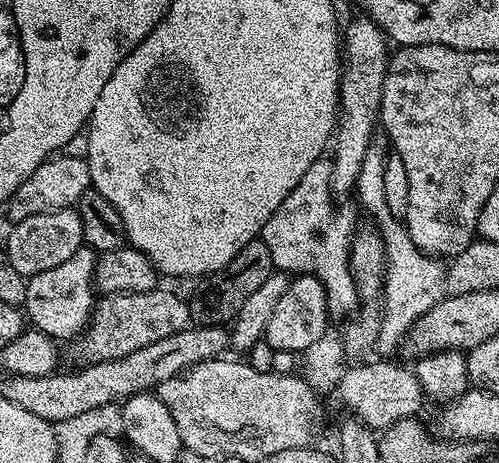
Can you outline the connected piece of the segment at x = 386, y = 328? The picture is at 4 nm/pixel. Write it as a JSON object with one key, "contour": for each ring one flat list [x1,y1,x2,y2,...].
{"contour":[[373,145,365,153,365,161,361,161,361,173,357,173,354,194,359,195,359,203,372,215,374,226,378,227,379,235,385,245,387,258,387,278,383,284,381,300,381,329,377,333,374,350,380,351,380,356,387,357,390,351,399,351,406,339,409,329,437,301,446,299,447,269,444,260,426,255,409,237,406,222,402,218,395,219,391,212,391,203,387,200,387,159,379,145]]}

